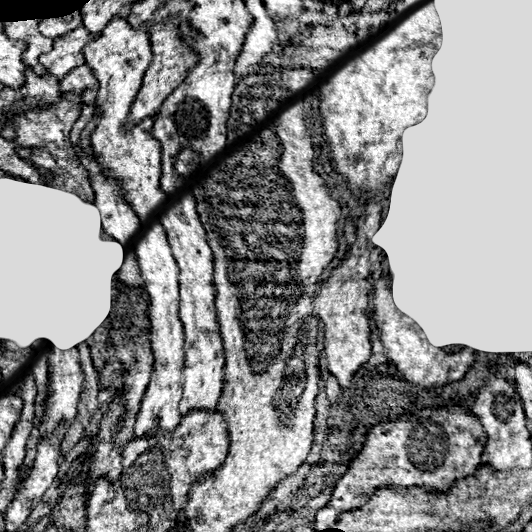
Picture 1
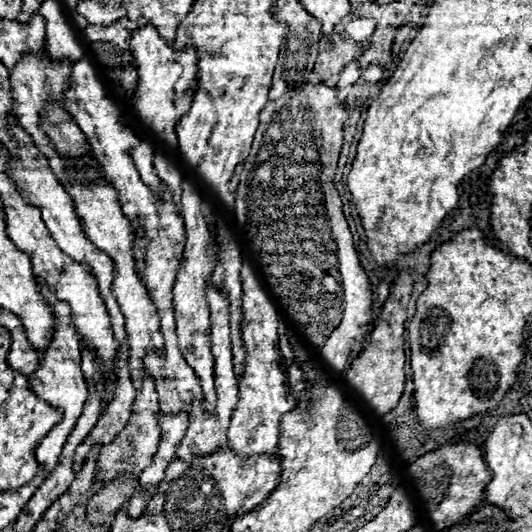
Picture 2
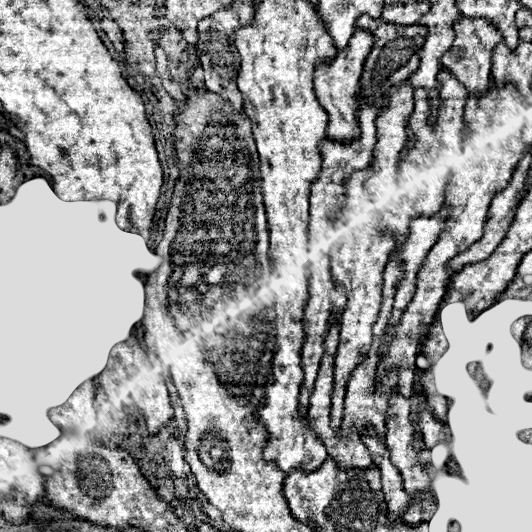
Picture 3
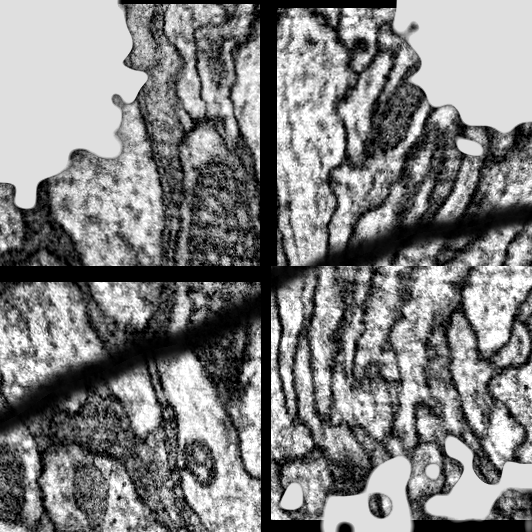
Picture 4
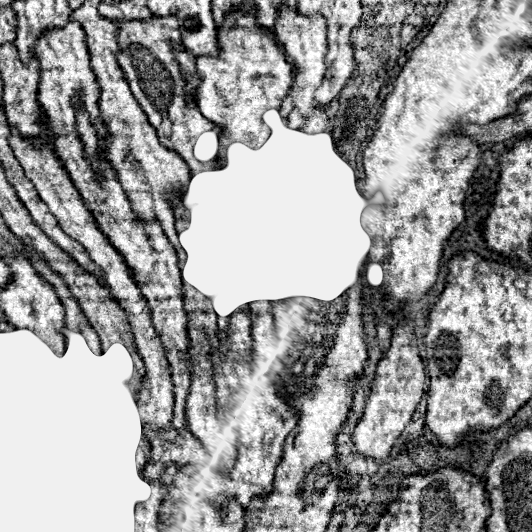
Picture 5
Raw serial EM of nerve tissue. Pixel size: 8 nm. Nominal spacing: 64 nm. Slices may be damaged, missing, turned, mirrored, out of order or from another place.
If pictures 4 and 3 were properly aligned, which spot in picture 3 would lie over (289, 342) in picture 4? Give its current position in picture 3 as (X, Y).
(307, 382)

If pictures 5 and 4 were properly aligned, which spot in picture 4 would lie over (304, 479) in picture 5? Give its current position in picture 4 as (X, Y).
(213, 469)

